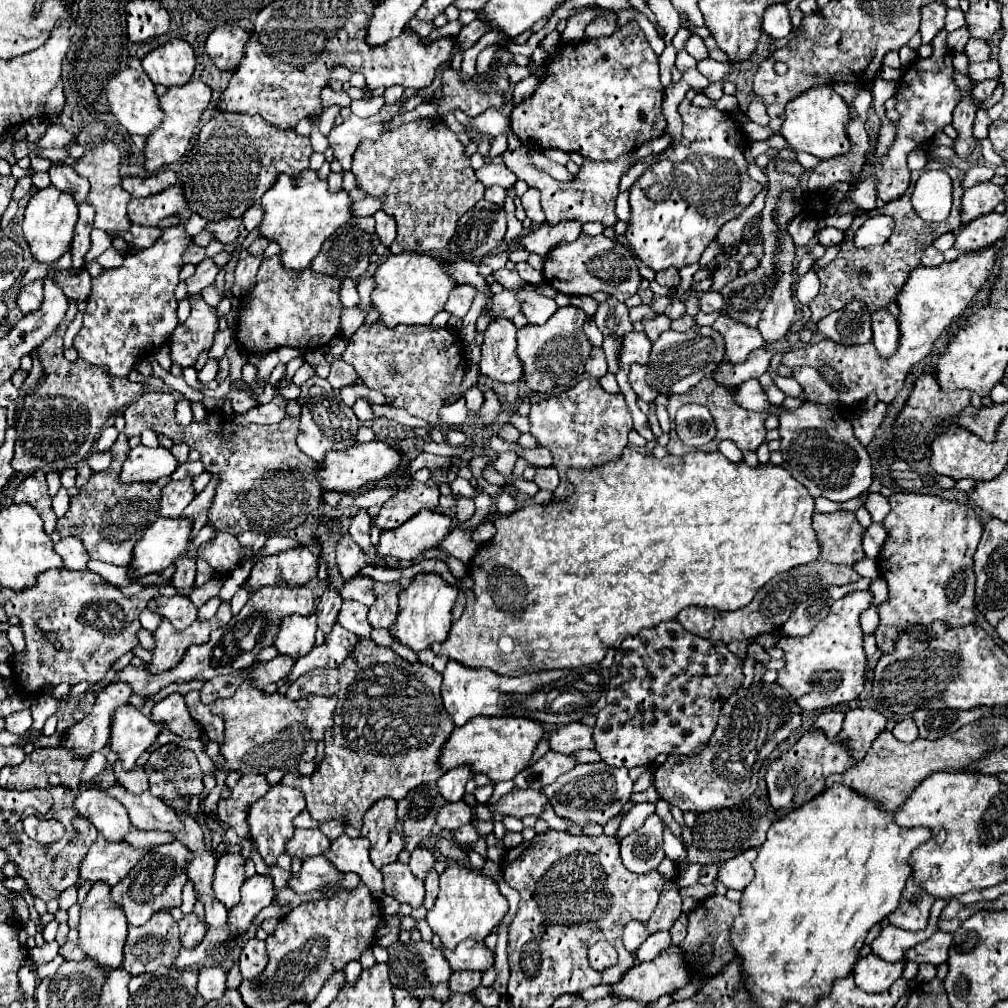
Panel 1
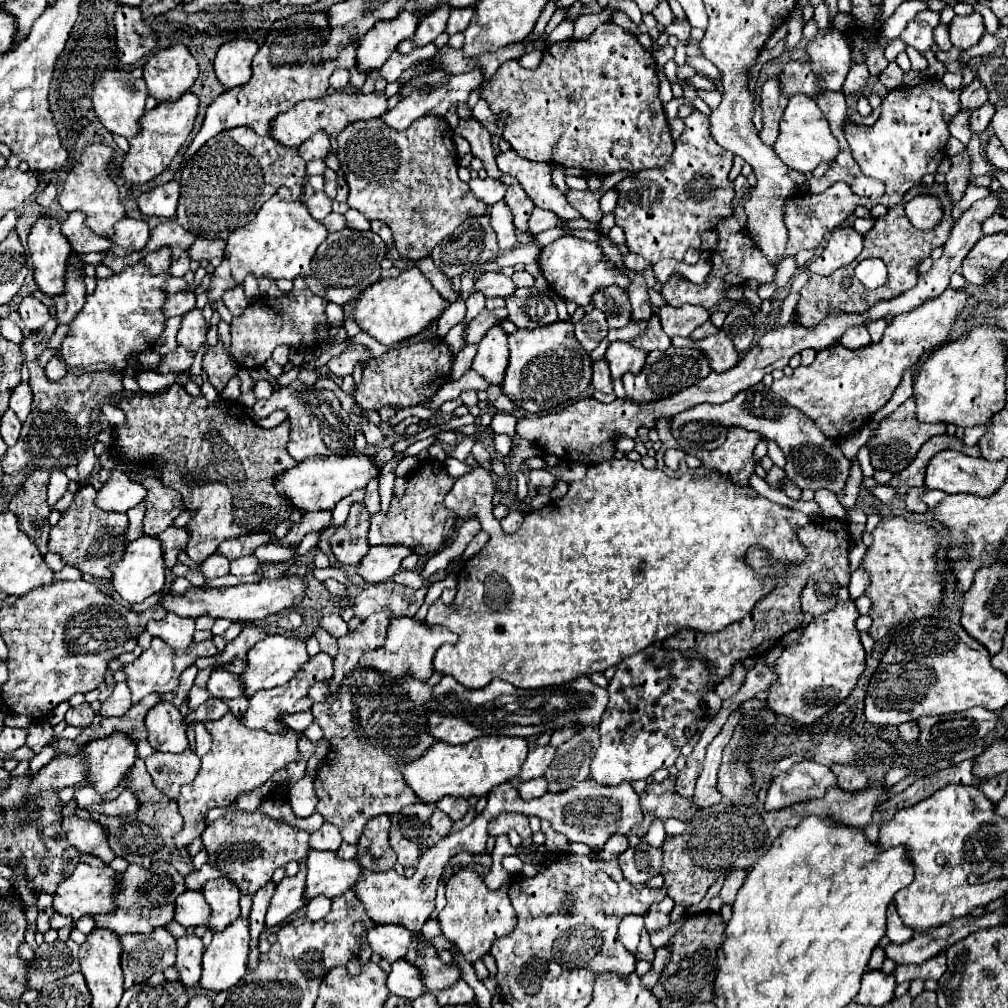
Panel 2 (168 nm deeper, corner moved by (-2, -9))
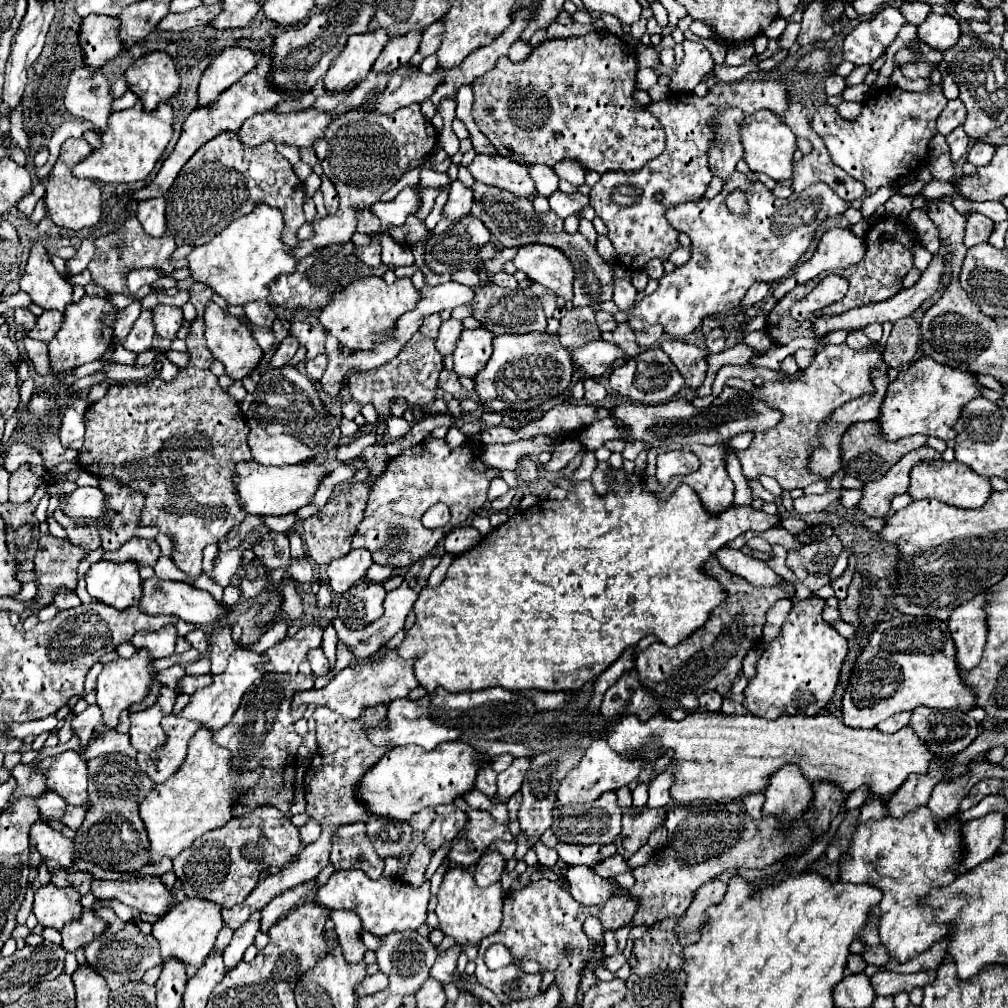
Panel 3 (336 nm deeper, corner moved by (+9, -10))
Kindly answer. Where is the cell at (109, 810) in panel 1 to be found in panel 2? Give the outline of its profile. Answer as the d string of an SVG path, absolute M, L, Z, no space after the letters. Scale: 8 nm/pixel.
M67 817L61 823L67 841L71 847L75 847L79 853L91 853L99 859L103 859L105 863L111 863L115 859L115 853L107 847L107 837L103 827L89 819L81 819L81 817Z

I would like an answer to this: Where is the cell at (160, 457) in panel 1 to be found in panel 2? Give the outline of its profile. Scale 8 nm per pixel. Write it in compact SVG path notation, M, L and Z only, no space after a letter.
M111 469L109 479L97 491L95 505L103 511L127 513L131 507L141 503L145 499L145 495L147 495L147 489L143 485L137 485L125 473Z

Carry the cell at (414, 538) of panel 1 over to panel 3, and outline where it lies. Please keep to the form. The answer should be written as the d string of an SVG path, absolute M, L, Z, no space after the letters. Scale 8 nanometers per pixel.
M356 548L350 550L348 556L342 556L340 560L332 560L328 566L328 582L334 592L346 592L360 580L364 580L366 570L374 564L370 550Z

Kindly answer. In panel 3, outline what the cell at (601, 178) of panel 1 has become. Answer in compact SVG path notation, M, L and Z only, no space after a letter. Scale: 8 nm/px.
M478 154L472 160L472 164L468 166L468 170L472 172L474 180L508 190L514 196L524 196L524 198L532 200L538 194L532 178L528 174L528 166L508 160L504 156Z

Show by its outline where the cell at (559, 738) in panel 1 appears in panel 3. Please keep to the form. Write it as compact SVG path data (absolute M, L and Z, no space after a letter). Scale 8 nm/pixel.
M514 758L514 762L498 774L498 794L496 794L496 802L506 802L514 792L520 790L524 774L528 770L530 760L528 758Z

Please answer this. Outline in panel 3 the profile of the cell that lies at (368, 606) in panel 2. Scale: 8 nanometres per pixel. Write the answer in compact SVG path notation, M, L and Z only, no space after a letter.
M360 582L342 594L338 602L338 618L350 630L364 628L364 624L382 616L386 594L384 586L378 582Z

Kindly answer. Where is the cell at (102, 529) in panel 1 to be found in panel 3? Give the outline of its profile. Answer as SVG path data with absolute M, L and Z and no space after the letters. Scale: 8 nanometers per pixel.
M42 534L38 540L38 552L34 556L34 570L38 580L38 596L36 606L26 610L22 614L22 620L34 612L40 610L44 604L52 604L52 594L60 586L66 586L70 590L76 588L78 580L78 564L80 560L88 556L88 552L82 546L74 546L68 538L54 538L52 534Z

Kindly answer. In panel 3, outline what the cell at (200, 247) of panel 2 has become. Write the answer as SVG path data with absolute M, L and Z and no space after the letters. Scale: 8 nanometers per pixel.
M184 244L184 246L178 246L176 252L172 254L172 264L174 268L188 268L188 254L192 252L192 246Z

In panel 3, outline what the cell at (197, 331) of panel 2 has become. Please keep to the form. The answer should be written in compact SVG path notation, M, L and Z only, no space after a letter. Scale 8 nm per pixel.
M156 306L156 334L166 340L176 340L176 332L182 328L184 316L182 308L176 306Z

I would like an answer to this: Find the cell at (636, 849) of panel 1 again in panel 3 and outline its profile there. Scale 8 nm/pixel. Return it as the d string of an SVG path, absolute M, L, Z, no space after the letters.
M616 854L616 856L612 856L608 860L602 860L600 864L596 864L594 872L598 872L598 876L602 876L602 878L612 878L612 876L616 876L620 872L630 872L630 866L628 866L628 862L626 862L624 856Z

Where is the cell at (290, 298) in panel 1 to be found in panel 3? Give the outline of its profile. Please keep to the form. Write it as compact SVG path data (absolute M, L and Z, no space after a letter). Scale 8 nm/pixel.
M210 300L206 304L204 322L206 322L206 344L208 344L210 352L214 354L214 358L224 364L228 376L232 376L234 380L242 380L246 374L250 374L258 366L258 362L262 360L264 352L262 352L260 344L256 342L254 332L250 330L250 326L248 326L246 320L228 314L216 302Z

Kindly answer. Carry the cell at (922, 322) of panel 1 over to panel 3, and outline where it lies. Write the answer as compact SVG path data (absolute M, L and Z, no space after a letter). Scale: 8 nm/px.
M838 344L826 346L822 352L818 352L812 364L806 370L802 370L800 376L764 382L760 388L756 388L752 396L766 400L768 404L778 408L782 412L782 422L768 432L754 434L754 442L750 444L750 448L736 452L744 476L746 478L758 478L760 474L772 476L784 490L806 488L808 484L820 480L820 476L808 470L812 454L810 442L814 436L818 436L820 424L824 424L836 408L864 394L874 394L872 370L880 372L888 370L882 352L876 346L868 350L852 350L846 344Z

